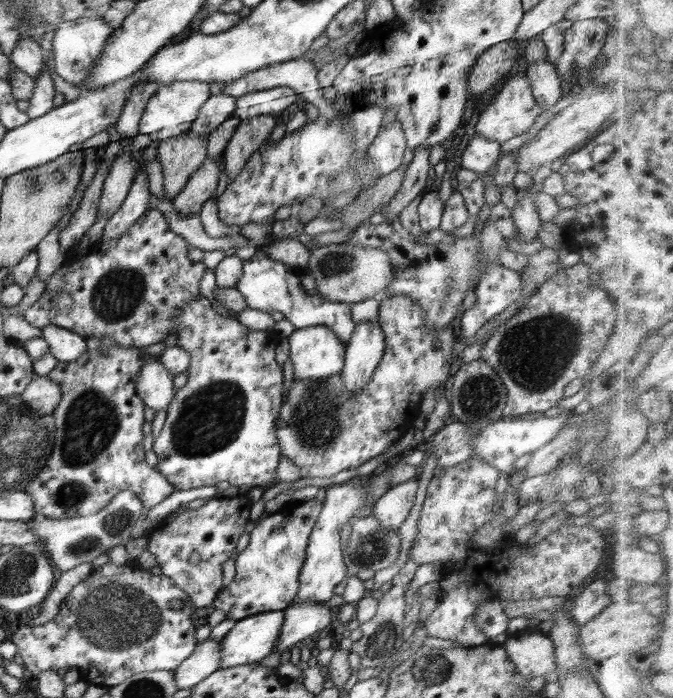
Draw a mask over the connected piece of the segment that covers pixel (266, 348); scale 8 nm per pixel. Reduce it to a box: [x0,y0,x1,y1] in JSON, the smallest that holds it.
[152,296,283,492]

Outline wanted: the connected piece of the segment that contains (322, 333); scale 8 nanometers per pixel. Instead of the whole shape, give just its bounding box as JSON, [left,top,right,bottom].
[288,326,345,379]

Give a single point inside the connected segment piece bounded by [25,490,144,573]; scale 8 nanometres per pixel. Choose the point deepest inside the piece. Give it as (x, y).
(68, 542)

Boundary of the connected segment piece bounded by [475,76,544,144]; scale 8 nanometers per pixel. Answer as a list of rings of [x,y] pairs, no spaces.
[[[510,76],[510,80],[500,88],[500,92],[492,98],[492,102],[486,108],[479,107],[477,110],[478,122],[475,130],[486,140],[502,144],[514,136],[524,134],[543,111],[530,90],[526,76]]]

